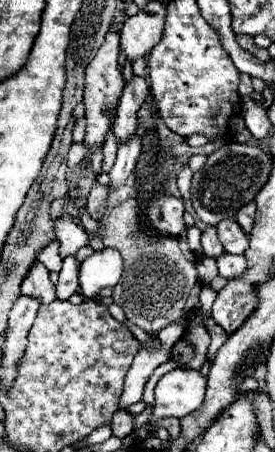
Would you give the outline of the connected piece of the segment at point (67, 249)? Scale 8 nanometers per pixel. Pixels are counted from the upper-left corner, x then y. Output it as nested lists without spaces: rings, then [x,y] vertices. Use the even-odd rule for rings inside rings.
[[[61,213],[55,221],[55,235],[61,243],[61,255],[75,255],[79,247],[87,245],[87,233],[83,227],[77,227],[77,223],[73,221],[73,217],[69,213]]]

